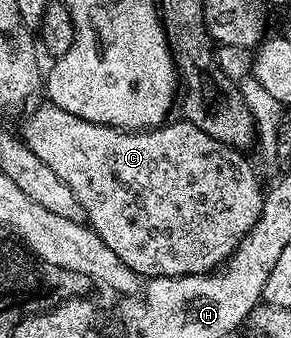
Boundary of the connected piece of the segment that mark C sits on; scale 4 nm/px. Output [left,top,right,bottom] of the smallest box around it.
[20,103,264,279]

